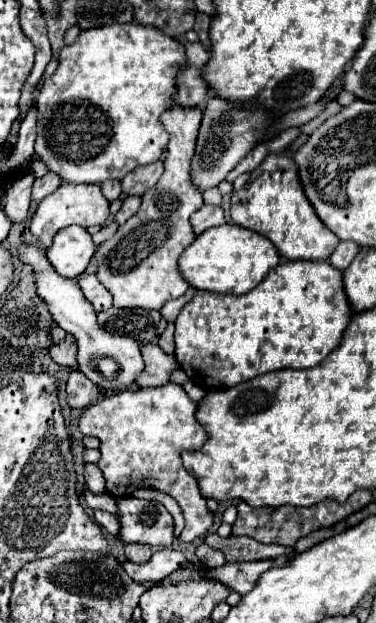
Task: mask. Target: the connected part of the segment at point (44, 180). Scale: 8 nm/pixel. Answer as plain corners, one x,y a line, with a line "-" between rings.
47,173
47,175
43,175
43,177
39,177
39,179
35,179
35,183
33,183
33,201
41,201
41,199
45,199
49,193
53,193
59,185
61,185
63,181
59,179
59,177
55,177
55,173

